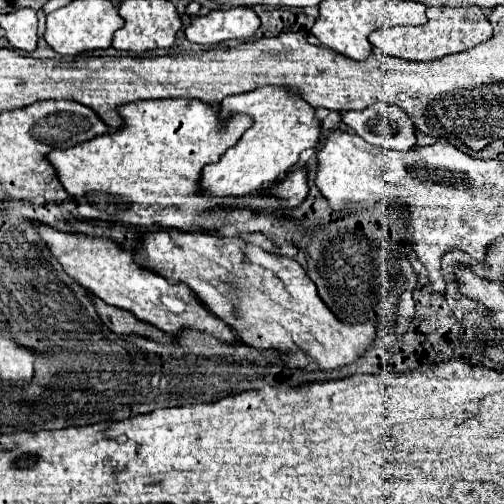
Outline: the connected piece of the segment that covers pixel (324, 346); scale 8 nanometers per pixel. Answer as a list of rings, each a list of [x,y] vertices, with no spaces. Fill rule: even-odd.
[[[158,229],[148,231],[140,239],[140,247],[134,251],[134,259],[148,271],[154,271],[170,283],[186,283],[194,295],[212,311],[218,319],[238,331],[240,339],[254,349],[274,349],[282,355],[282,361],[290,369],[302,371],[330,371],[354,363],[368,351],[378,339],[376,321],[364,321],[350,325],[338,321],[338,317],[318,297],[316,285],[306,271],[294,259],[264,251],[240,237],[216,237],[208,233],[190,233],[180,229]]]

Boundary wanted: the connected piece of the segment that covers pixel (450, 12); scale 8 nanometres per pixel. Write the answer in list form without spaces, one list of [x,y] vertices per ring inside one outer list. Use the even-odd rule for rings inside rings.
[[[428,7],[428,23],[420,27],[384,27],[376,29],[370,35],[370,41],[374,47],[378,47],[382,53],[408,59],[408,61],[432,61],[432,59],[442,59],[446,55],[462,53],[472,49],[474,45],[484,43],[490,39],[492,27],[488,17],[480,7]]]

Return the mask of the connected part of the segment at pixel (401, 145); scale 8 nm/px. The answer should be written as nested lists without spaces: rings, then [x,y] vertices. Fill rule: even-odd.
[[[374,103],[362,111],[346,111],[342,115],[342,121],[366,143],[384,149],[408,151],[416,145],[414,125],[410,123],[410,117],[394,105]]]

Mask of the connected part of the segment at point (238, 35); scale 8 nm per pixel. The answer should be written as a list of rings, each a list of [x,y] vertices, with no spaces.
[[[252,7],[216,9],[202,17],[194,17],[186,27],[186,39],[198,45],[216,45],[230,39],[248,39],[260,25]]]

